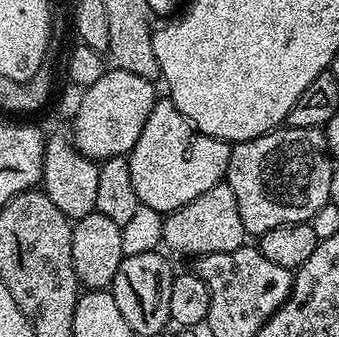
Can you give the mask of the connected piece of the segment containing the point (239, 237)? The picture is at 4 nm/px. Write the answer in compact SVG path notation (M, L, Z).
M227 182L215 184L206 194L198 194L194 202L186 202L178 210L163 217L164 240L176 252L185 252L191 258L206 254L233 252L245 247L246 233L242 226L242 214L238 214L238 198Z

